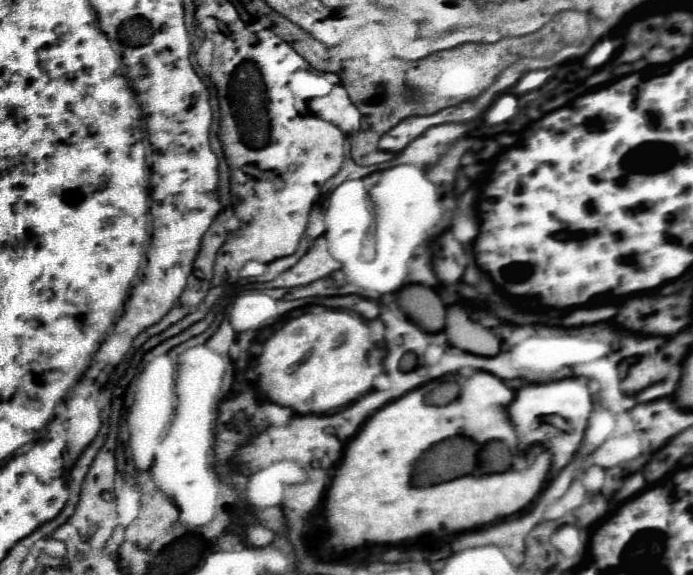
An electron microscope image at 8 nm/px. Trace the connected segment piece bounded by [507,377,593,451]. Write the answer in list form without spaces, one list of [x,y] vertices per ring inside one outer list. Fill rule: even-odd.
[[[569,377],[569,379],[541,383],[541,385],[535,385],[535,383],[525,385],[519,391],[515,391],[515,399],[507,407],[509,421],[515,427],[517,437],[519,437],[519,451],[525,451],[531,445],[527,441],[527,435],[535,437],[537,419],[541,419],[545,415],[559,415],[565,421],[569,421],[573,429],[583,431],[587,427],[587,419],[589,419],[591,411],[593,411],[593,401],[591,401],[591,393],[587,387],[587,379],[583,379],[583,377]]]

